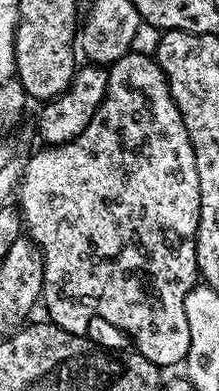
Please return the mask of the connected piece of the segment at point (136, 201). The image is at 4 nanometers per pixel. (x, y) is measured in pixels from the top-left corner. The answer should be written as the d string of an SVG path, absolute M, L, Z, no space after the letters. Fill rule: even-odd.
M129 52L121 59L114 61L107 69L107 98L101 103L101 107L97 107L97 115L93 115L93 119L89 119L89 127L85 127L85 131L81 131L81 135L77 139L73 139L64 145L52 145L50 147L40 148L40 153L35 153L31 158L26 158L23 169L23 179L19 182L17 190L17 208L22 216L25 226L26 236L30 237L39 246L44 257L44 285L43 294L41 296L42 304L47 304L46 316L51 324L61 327L70 333L86 334L87 317L100 317L107 325L112 325L115 329L120 329L123 333L128 333L135 340L134 348L141 355L145 355L145 359L149 359L154 365L166 367L166 365L175 365L186 362L187 352L189 351L189 322L185 319L185 297L200 280L199 264L197 263L197 251L195 250L195 232L199 226L199 212L201 211L201 191L199 190L199 176L197 175L197 159L193 155L193 143L189 139L189 131L185 131L185 123L181 119L181 111L177 111L177 103L173 99L173 95L169 91L169 83L167 77L161 71L158 61L154 56L146 57L143 54Z

